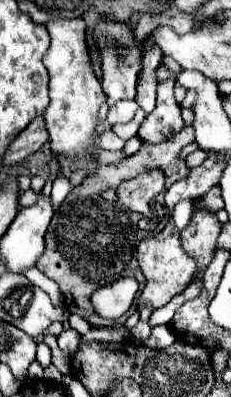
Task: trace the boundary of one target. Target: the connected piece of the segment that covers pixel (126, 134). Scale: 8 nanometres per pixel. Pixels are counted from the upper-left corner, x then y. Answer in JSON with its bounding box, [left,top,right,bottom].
[113,108,146,141]

